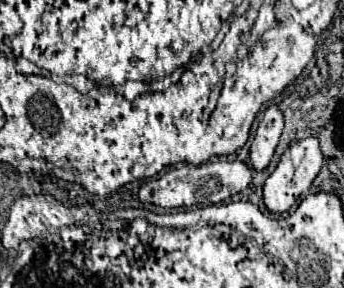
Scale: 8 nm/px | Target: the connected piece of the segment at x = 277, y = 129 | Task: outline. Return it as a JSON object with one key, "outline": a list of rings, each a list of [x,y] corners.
{"outline":[[[271,105],[265,111],[263,119],[259,121],[259,127],[255,131],[255,139],[251,143],[249,161],[255,171],[263,171],[269,165],[273,151],[279,143],[281,131],[283,131],[283,113],[275,105]]]}

